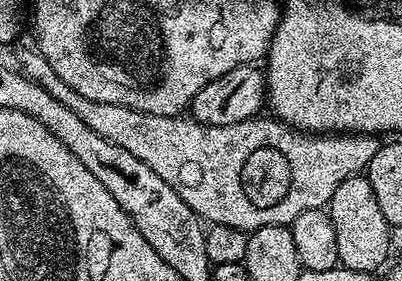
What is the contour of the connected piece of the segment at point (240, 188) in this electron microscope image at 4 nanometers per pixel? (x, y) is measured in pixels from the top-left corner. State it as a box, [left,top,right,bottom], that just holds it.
[18,48,382,232]

